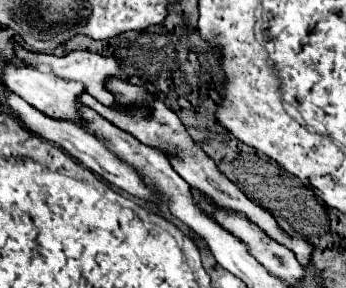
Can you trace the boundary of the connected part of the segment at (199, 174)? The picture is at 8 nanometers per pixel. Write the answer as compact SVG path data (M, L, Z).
M119 77L107 79L107 81L105 81L105 87L107 87L109 93L115 95L117 107L105 107L105 105L101 105L95 97L91 97L91 95L87 95L87 93L81 93L81 95L79 95L79 101L85 103L87 107L95 109L95 111L97 111L101 117L105 117L107 121L113 121L113 125L117 125L119 129L135 135L139 141L143 141L143 143L147 143L147 145L153 145L153 147L161 149L163 153L175 153L175 159L171 159L171 165L173 165L173 169L175 169L191 187L207 193L217 205L243 213L243 215L249 217L257 227L261 227L273 241L277 241L277 243L285 245L287 249L291 249L291 251L299 257L299 263L301 263L301 265L307 265L307 263L309 263L309 259L311 259L311 245L305 243L303 239L293 239L293 237L289 237L265 209L261 209L259 205L255 205L253 201L249 201L249 199L215 167L215 163L191 141L191 137L187 135L187 131L185 131L183 123L179 121L179 117L177 117L159 97L155 97L151 91L147 91L147 89L143 89L143 87L137 87L137 85L133 85L133 83L125 81L125 79L121 81Z

